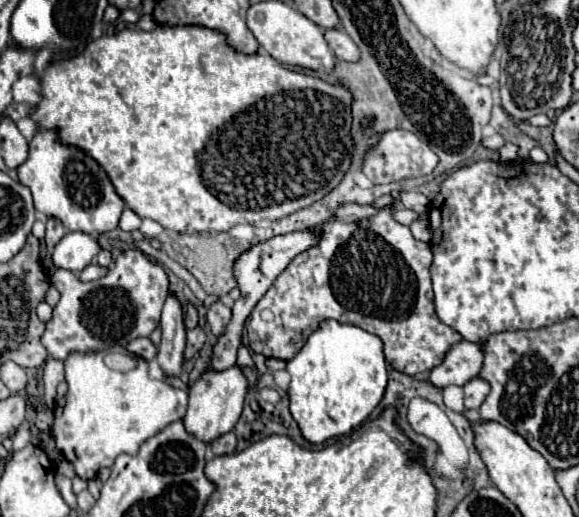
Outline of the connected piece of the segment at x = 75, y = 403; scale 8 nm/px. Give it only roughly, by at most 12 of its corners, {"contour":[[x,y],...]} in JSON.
{"contour":[[130,355],[66,357],[56,447],[94,479],[186,413]]}

